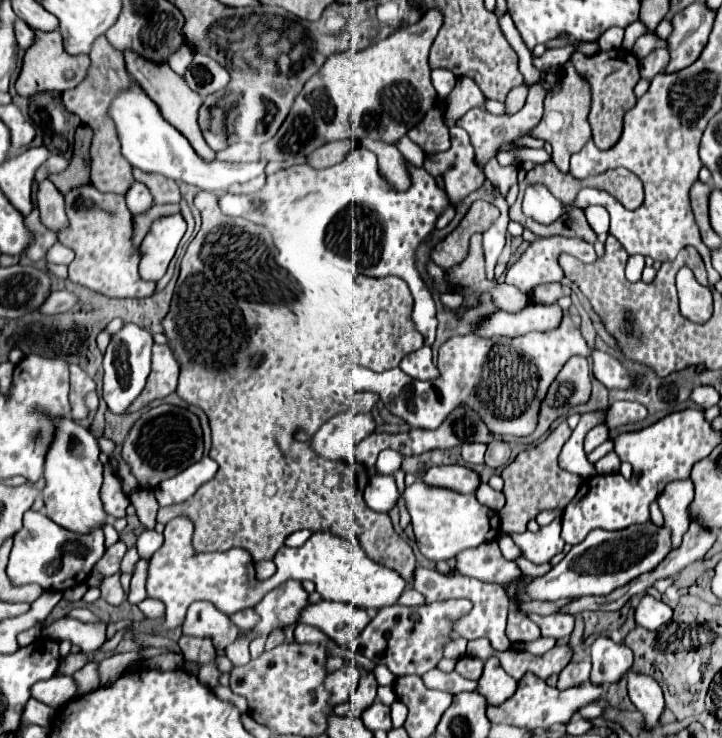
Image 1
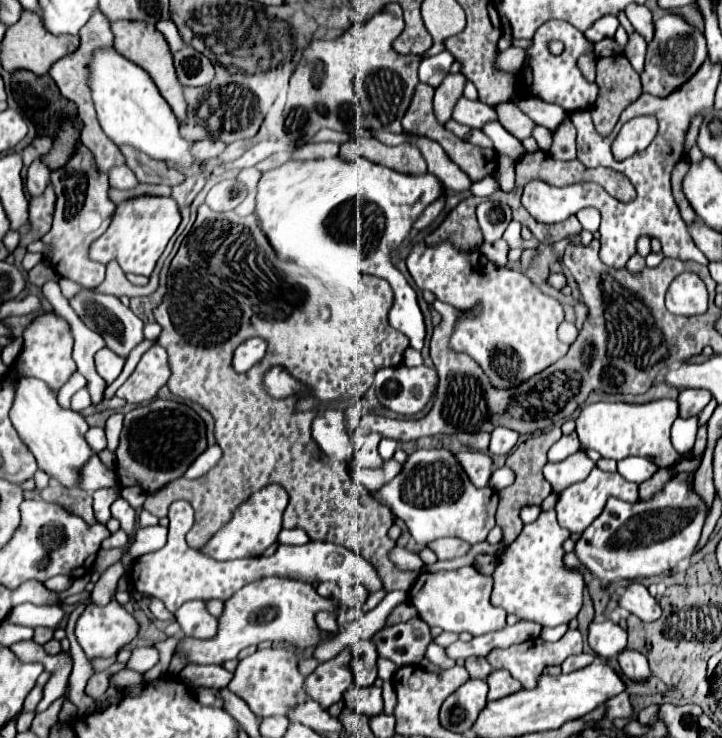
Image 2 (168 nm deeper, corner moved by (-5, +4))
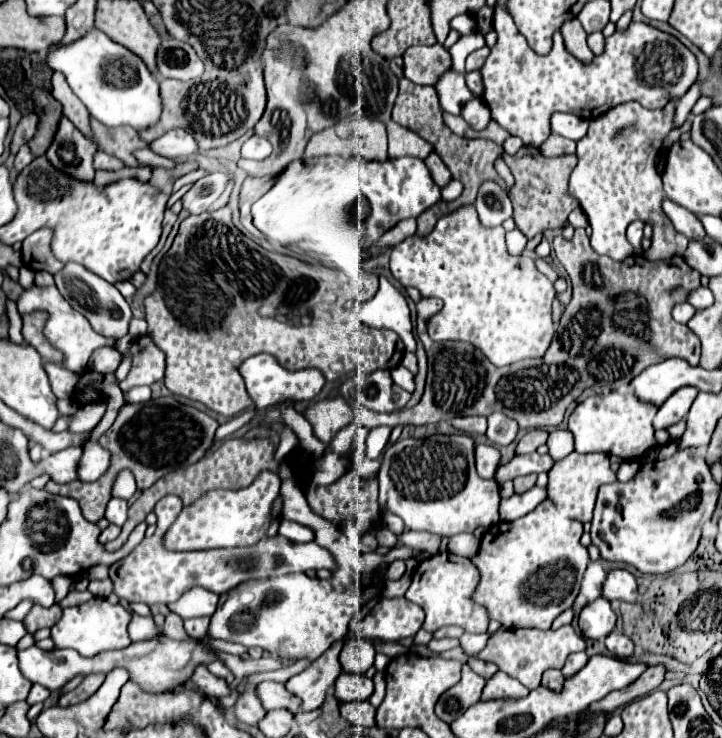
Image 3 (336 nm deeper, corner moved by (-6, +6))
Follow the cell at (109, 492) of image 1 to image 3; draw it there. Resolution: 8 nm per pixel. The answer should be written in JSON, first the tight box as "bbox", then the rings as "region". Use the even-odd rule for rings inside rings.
{"bbox":[106,498,128,526],"region":[[[112,498],[106,506],[106,518],[116,526],[124,526],[128,518],[128,502],[122,498]]]}

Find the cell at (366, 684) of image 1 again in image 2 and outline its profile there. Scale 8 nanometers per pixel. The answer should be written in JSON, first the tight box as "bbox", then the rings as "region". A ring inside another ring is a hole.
{"bbox":[351,640,377,686],"region":[[[359,640],[351,650],[351,672],[357,686],[371,686],[377,678],[377,650],[373,642]]]}

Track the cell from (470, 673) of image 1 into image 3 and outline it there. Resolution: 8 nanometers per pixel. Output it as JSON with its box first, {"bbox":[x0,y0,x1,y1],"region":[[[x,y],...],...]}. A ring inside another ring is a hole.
{"bbox":[468,658,498,678],"region":[[[470,658],[468,660],[468,666],[476,672],[476,674],[480,674],[482,678],[492,678],[496,672],[498,672],[498,668],[496,668],[496,664],[492,664],[492,662],[484,662],[484,660],[480,660],[480,658]]]}

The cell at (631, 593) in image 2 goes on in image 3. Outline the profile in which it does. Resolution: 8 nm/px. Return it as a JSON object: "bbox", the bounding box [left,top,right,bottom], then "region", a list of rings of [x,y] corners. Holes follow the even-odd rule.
{"bbox":[602,570,638,604],"region":[[[612,570],[602,588],[602,596],[606,600],[620,600],[620,602],[630,602],[630,604],[638,602],[636,578],[628,570]]]}

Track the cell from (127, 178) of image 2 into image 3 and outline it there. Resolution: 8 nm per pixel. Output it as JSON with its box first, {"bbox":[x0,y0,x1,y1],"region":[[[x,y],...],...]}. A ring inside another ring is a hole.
{"bbox":[96,152,124,170],"region":[[[96,152],[96,170],[122,170],[124,168],[124,162],[122,160],[116,160],[114,156],[106,154],[106,152]]]}

